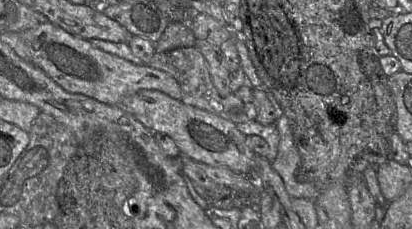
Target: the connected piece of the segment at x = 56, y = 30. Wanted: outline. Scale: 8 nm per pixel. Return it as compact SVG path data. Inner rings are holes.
M51 22L22 31L20 35L29 49L31 62L69 93L82 94L108 105L121 105L127 96L141 90L156 90L167 94L173 99L182 100L180 85L170 74L148 65L135 65L123 58L104 52L94 47L89 40L71 35Z

